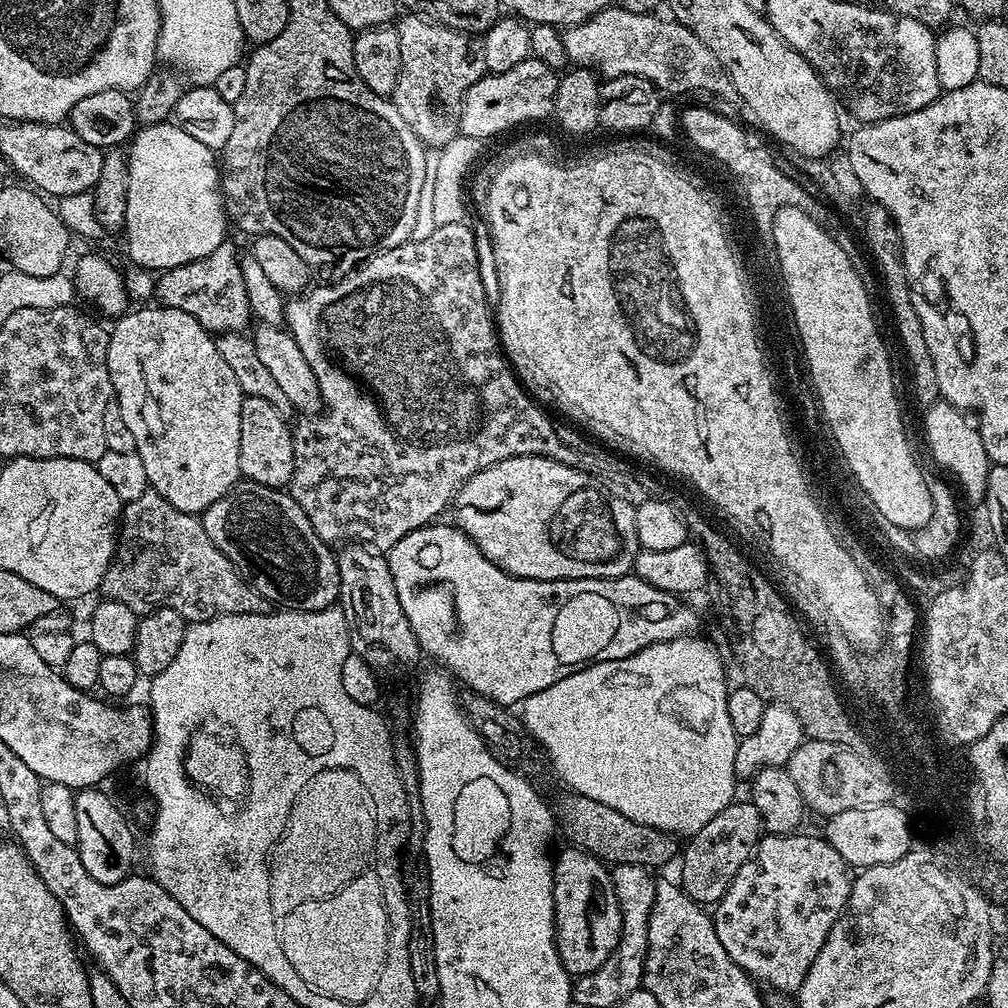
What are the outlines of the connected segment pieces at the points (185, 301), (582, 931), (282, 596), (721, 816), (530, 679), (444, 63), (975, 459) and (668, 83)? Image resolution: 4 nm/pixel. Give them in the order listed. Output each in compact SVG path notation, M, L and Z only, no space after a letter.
M225 242L222 246L218 246L218 250L214 250L214 254L206 254L206 258L161 271L156 280L155 299L165 308L177 308L190 314L202 327L207 328L213 334L221 332L243 333L253 323L254 317L250 298L246 294L246 282L242 280L241 259L241 253L236 253L232 242Z
M564 846L557 851L552 866L554 878L554 918L556 919L556 949L560 955L562 966L569 976L579 978L598 970L620 941L622 935L622 910L618 906L618 898L614 894L612 873L606 867L605 861L599 856L592 856L582 848Z
M251 482L243 486L237 486L218 498L218 502L211 504L202 514L210 542L214 542L214 546L218 546L218 550L222 550L222 554L226 554L230 562L234 562L250 587L267 598L269 605L283 606L294 612L333 607L340 599L337 553L322 538L318 538L314 526L310 526L310 518L306 518L302 506L298 506L298 502L287 491Z
M733 802L726 806L726 810L714 814L714 818L710 818L710 822L706 822L706 826L702 826L702 830L698 830L683 845L678 860L678 883L684 893L695 904L715 906L726 894L730 882L734 882L734 874L738 874L738 870L742 870L742 866L752 856L764 831L762 818L750 802Z
M433 522L425 524L424 527L406 534L394 545L387 549L386 559L390 566L390 574L394 578L394 590L398 590L398 602L402 602L402 610L406 614L406 622L410 622L410 630L414 630L416 641L420 643L421 653L433 656L435 663L439 667L452 673L453 677L467 691L476 692L480 696L490 698L494 702L505 706L519 705L530 694L538 694L538 690L546 690L546 686L554 686L562 678L574 674L586 664L594 664L597 660L621 660L627 656L633 656L636 652L641 652L644 648L649 648L651 644L664 644L667 640L677 640L679 636L687 636L695 633L700 620L696 617L696 612L681 597L672 592L663 592L650 582L638 578L634 574L619 576L613 580L595 580L594 578L582 578L581 580L527 580L511 576L509 572L503 572L490 558L478 550L478 546L461 528L453 526L451 523L440 524Z
M404 14L395 21L398 30L398 46L402 46L402 70L398 74L398 86L390 97L398 114L414 130L414 134L425 145L433 144L436 150L449 144L460 130L460 108L464 105L464 95L488 72L484 41L472 34L465 34L429 20L427 16Z
M942 398L935 404L929 404L924 411L924 440L928 443L928 452L936 464L941 464L972 500L983 501L988 485L990 461L986 446L982 446L979 427L967 420L965 413L953 404L947 404Z
M609 6L586 22L563 29L566 54L573 65L595 70L601 77L637 76L655 84L661 93L709 92L724 100L740 100L730 74L686 26L652 12L631 12Z

